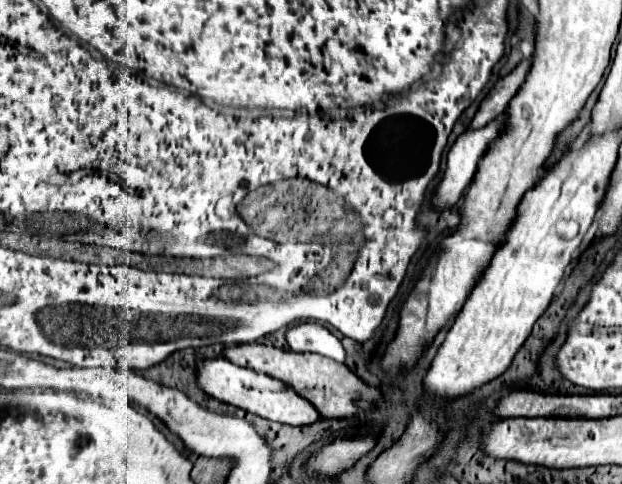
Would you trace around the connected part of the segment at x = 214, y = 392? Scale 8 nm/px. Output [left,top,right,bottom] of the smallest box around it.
[197,357,321,427]

